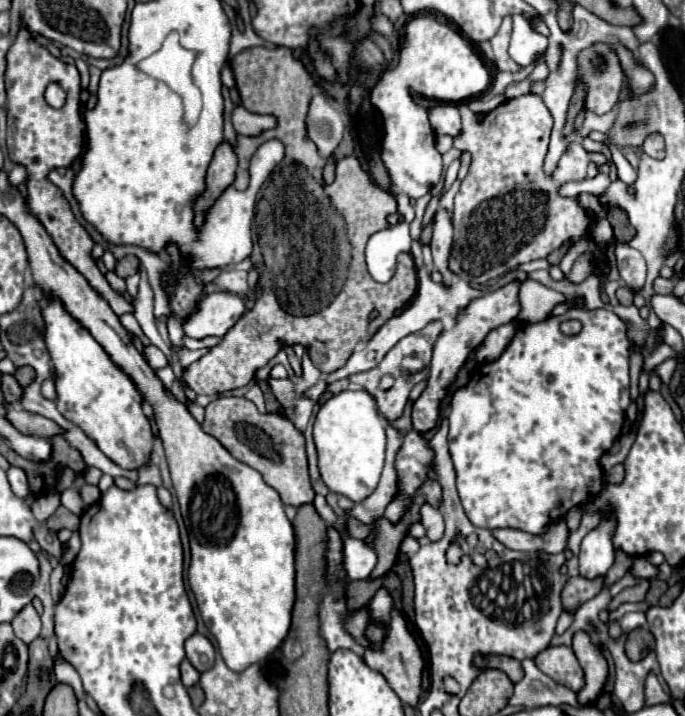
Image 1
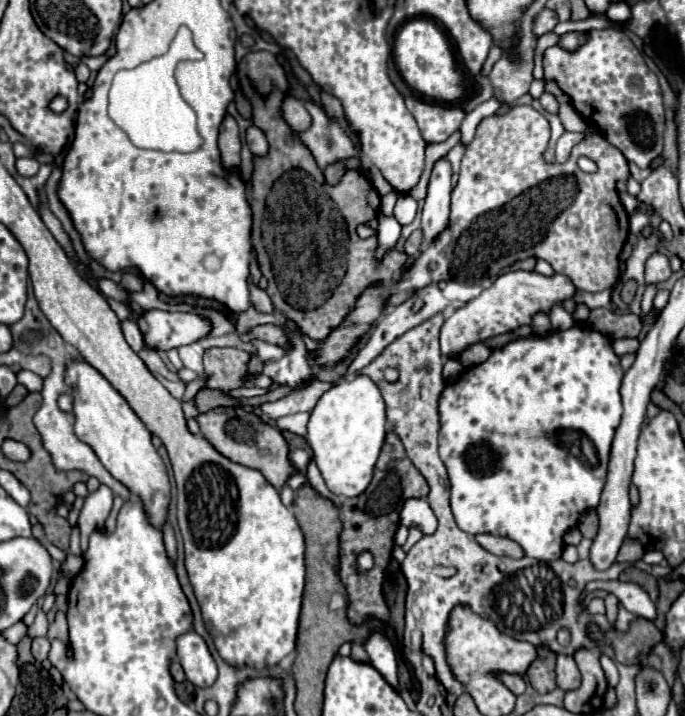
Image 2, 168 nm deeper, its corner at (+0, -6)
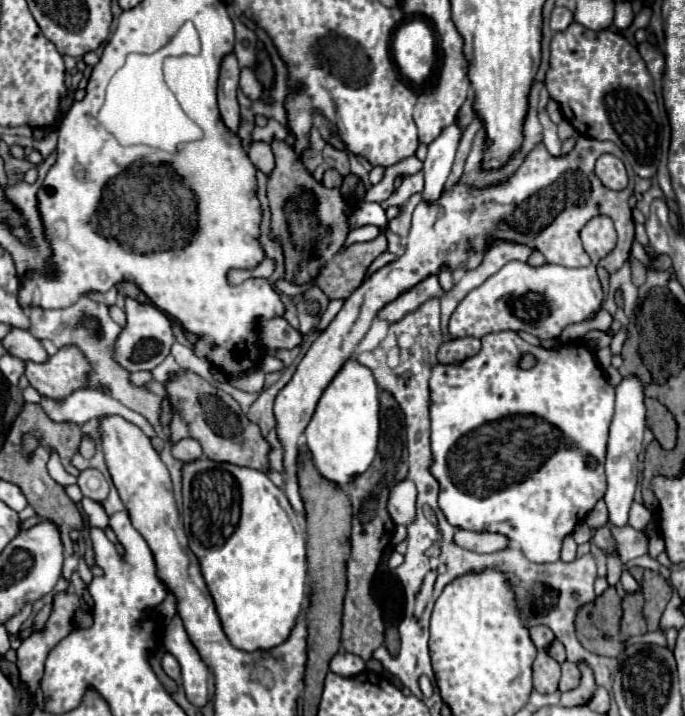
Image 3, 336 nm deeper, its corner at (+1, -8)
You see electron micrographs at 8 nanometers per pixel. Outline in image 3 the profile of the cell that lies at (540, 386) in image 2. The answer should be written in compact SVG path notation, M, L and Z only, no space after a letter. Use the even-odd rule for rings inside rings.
M499 331L499 333L489 333L481 337L481 351L473 357L467 357L461 363L451 363L451 365L433 365L431 369L431 455L433 455L433 465L431 465L431 475L439 483L439 509L443 511L445 519L449 525L467 529L467 531L493 531L501 533L513 541L519 543L523 555L535 563L553 563L559 561L561 553L561 543L567 535L573 533L575 525L585 519L585 515L595 507L595 503L605 495L607 483L605 483L605 451L607 451L607 433L609 433L609 423L613 417L613 407L615 407L615 389L607 383L603 371L597 365L597 359L593 351L585 345L585 341L573 341L569 345L563 345L561 349L543 349L529 345L523 341L515 331ZM523 353L531 353L537 357L537 365L529 371L523 371L517 367L517 361Z

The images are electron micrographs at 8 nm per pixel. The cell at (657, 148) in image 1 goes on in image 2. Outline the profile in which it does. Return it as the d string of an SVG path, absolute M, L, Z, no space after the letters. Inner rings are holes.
M612 27L590 31L590 39L574 53L564 51L558 45L550 47L543 55L543 71L543 78L533 80L529 89L534 99L544 93L546 81L558 81L582 119L600 129L608 143L618 147L628 161L634 161L644 169L662 155L664 105L660 85L624 31Z

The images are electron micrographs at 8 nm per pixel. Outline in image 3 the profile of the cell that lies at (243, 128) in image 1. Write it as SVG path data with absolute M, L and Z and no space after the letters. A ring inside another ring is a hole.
M255 141L255 143L251 145L251 149L249 149L249 159L251 159L253 165L255 165L259 171L263 171L267 177L271 175L273 167L275 167L275 157L273 157L271 147L269 147L267 143Z

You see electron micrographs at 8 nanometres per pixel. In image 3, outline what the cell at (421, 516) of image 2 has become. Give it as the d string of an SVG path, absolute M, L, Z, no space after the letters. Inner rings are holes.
M409 477L397 481L391 487L387 501L387 511L391 519L401 525L407 525L411 519L415 519L415 499L417 499L415 483Z

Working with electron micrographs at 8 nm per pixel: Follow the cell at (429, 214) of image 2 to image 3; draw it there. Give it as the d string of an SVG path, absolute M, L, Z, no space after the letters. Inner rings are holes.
M453 123L445 127L439 133L439 137L429 145L429 153L423 161L423 173L425 173L423 199L431 201L441 197L441 189L449 177L459 139L461 139L461 129Z

